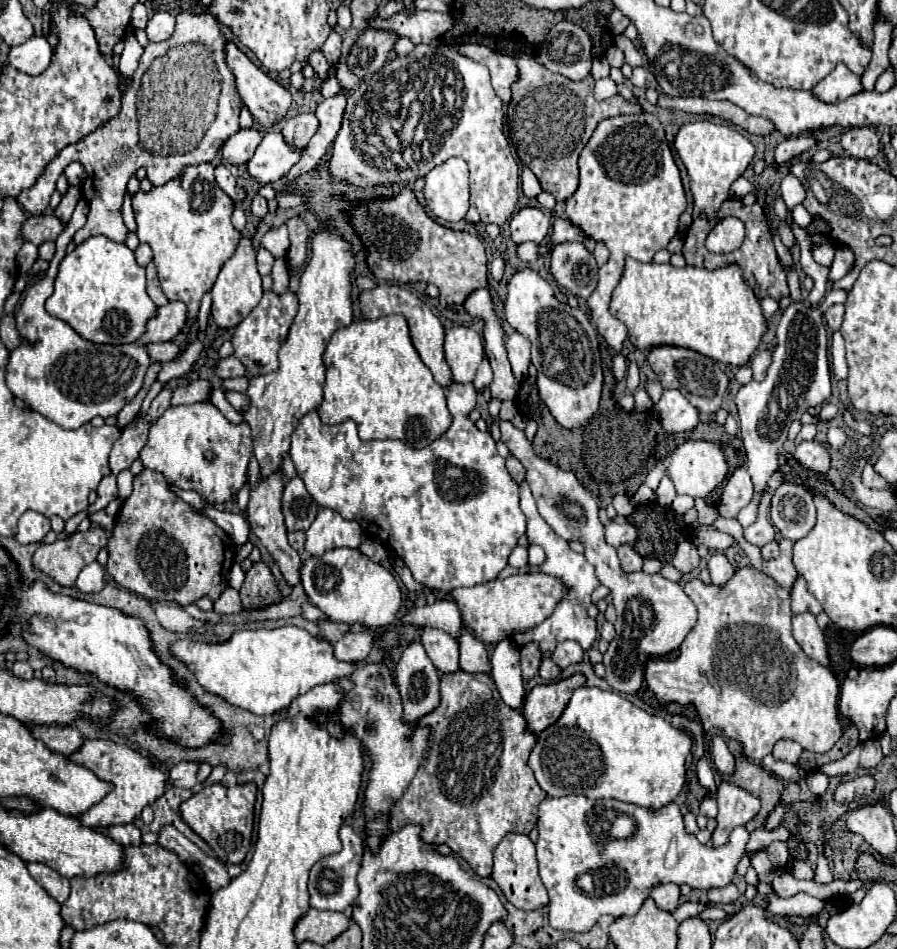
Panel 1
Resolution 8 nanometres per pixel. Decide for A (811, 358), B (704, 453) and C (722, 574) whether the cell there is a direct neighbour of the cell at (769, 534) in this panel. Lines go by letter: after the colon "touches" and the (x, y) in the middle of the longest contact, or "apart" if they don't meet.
A: touches (753, 522)
B: apart
C: apart

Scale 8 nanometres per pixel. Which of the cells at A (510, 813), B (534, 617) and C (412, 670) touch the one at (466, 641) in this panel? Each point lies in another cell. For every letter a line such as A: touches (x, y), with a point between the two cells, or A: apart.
A: touches (474, 673)
B: touches (474, 634)
C: apart

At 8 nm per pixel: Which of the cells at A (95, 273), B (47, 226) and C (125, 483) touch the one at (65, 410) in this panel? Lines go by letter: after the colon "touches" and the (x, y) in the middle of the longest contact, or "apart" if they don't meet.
A: touches (68, 323)
B: touches (61, 232)
C: apart

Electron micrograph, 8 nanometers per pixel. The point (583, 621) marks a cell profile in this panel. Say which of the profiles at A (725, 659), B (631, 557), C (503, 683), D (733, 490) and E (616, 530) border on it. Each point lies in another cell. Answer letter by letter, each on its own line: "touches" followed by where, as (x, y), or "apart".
A: apart
B: apart
C: touches (514, 643)
D: apart
E: apart

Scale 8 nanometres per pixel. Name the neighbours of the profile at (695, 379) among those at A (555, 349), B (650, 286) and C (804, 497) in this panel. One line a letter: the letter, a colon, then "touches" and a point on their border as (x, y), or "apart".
A: apart
B: touches (687, 349)
C: apart

